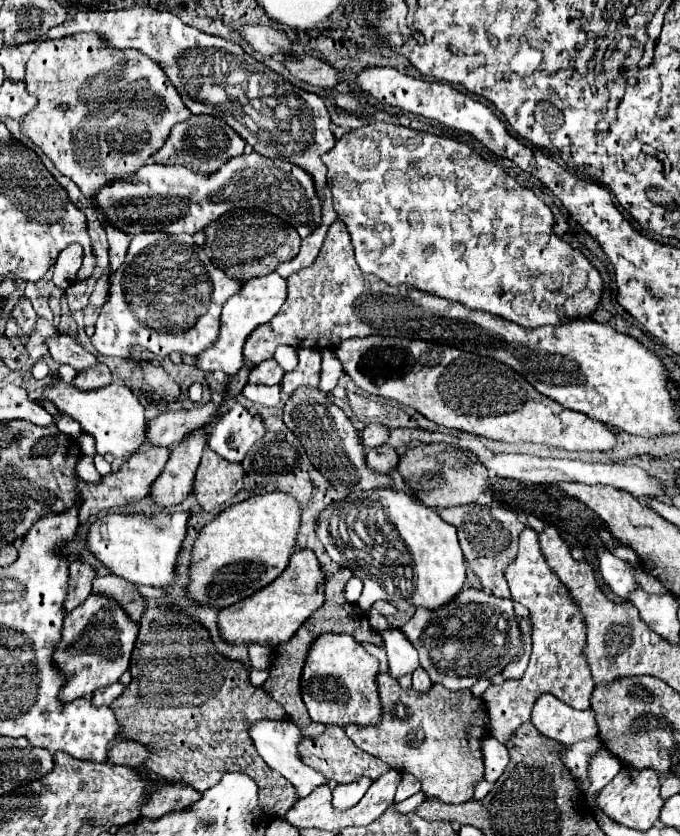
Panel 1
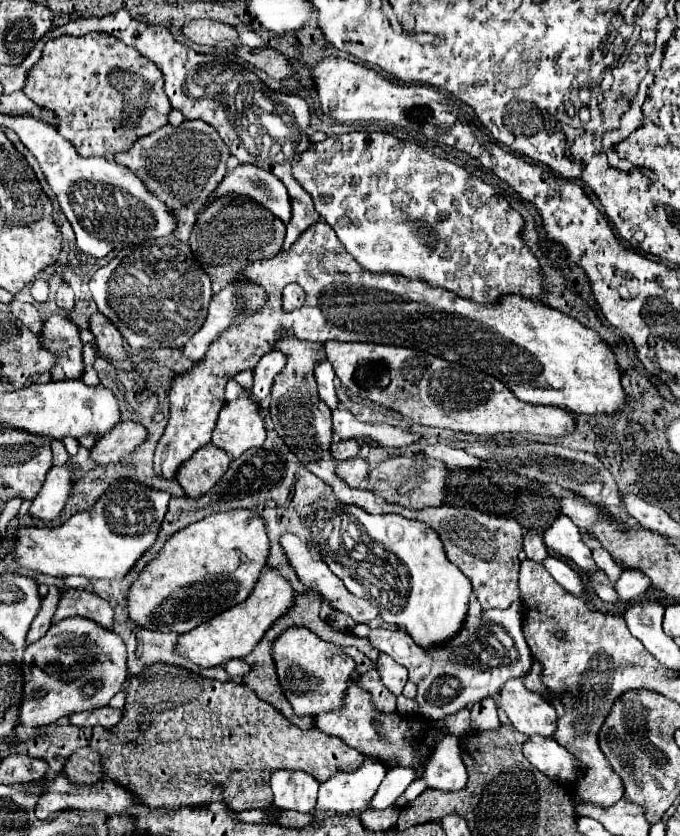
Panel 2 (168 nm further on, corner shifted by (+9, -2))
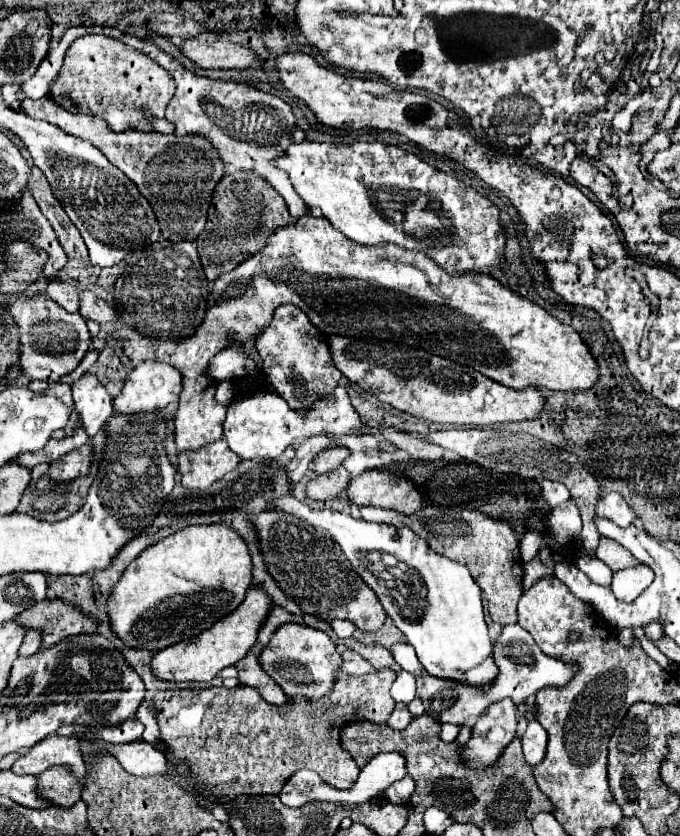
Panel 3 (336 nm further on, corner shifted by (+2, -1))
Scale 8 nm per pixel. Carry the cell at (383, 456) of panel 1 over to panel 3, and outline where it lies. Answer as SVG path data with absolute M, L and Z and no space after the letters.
M343 467L339 469L333 469L325 475L317 475L313 477L307 487L305 487L305 493L309 499L315 499L315 501L327 501L327 499L333 499L333 497L339 497L343 495L345 487L349 485L351 481L351 475L349 471L345 471Z

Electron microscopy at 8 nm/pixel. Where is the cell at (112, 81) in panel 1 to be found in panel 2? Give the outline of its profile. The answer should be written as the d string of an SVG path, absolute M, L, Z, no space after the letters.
M104 32L46 42L22 90L32 102L58 116L58 134L70 140L80 156L114 158L116 152L132 148L134 140L166 126L172 110L158 66Z

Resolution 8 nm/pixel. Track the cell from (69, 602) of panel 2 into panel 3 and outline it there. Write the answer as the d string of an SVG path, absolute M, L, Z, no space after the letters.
M41 601L27 611L17 615L17 623L25 629L37 629L41 631L41 647L49 649L61 639L83 635L83 633L95 633L97 621L89 619L85 613L75 611L67 603L57 601Z

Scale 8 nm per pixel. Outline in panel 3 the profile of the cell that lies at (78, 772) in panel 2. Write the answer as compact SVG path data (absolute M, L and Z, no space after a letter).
M49 767L37 775L37 793L57 807L73 807L81 799L81 787L65 767Z

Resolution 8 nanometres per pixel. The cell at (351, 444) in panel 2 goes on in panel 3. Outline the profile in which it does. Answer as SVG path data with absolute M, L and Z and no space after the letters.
M331 447L331 449L325 449L321 451L319 455L313 457L313 471L315 473L327 473L327 471L333 471L337 469L345 457L349 455L349 451L341 449L341 447Z

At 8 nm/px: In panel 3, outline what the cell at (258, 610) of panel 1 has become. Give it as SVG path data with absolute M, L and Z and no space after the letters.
M251 587L251 591L247 593L241 607L237 607L237 611L229 613L225 619L217 621L211 629L199 633L197 637L193 637L185 643L177 643L173 647L165 647L157 655L153 655L153 659L151 659L153 677L159 681L169 681L169 683L171 681L209 683L221 669L235 665L239 659L243 659L247 655L247 651L251 649L251 645L257 639L257 631L259 631L261 623L265 621L269 609L271 609L269 595L257 587Z

